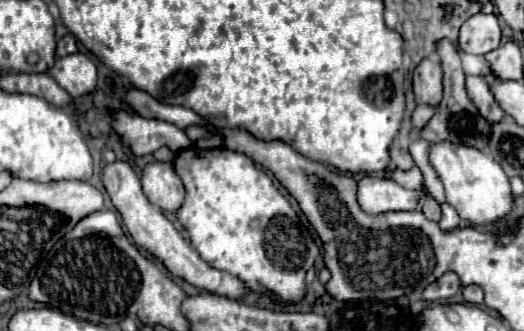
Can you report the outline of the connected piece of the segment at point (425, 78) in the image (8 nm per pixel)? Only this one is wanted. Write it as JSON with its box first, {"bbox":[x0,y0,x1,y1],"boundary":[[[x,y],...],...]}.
{"bbox":[414,58,444,108],"boundary":[[[426,58],[414,70],[414,96],[418,102],[438,108],[444,92],[442,66],[436,58]]]}

